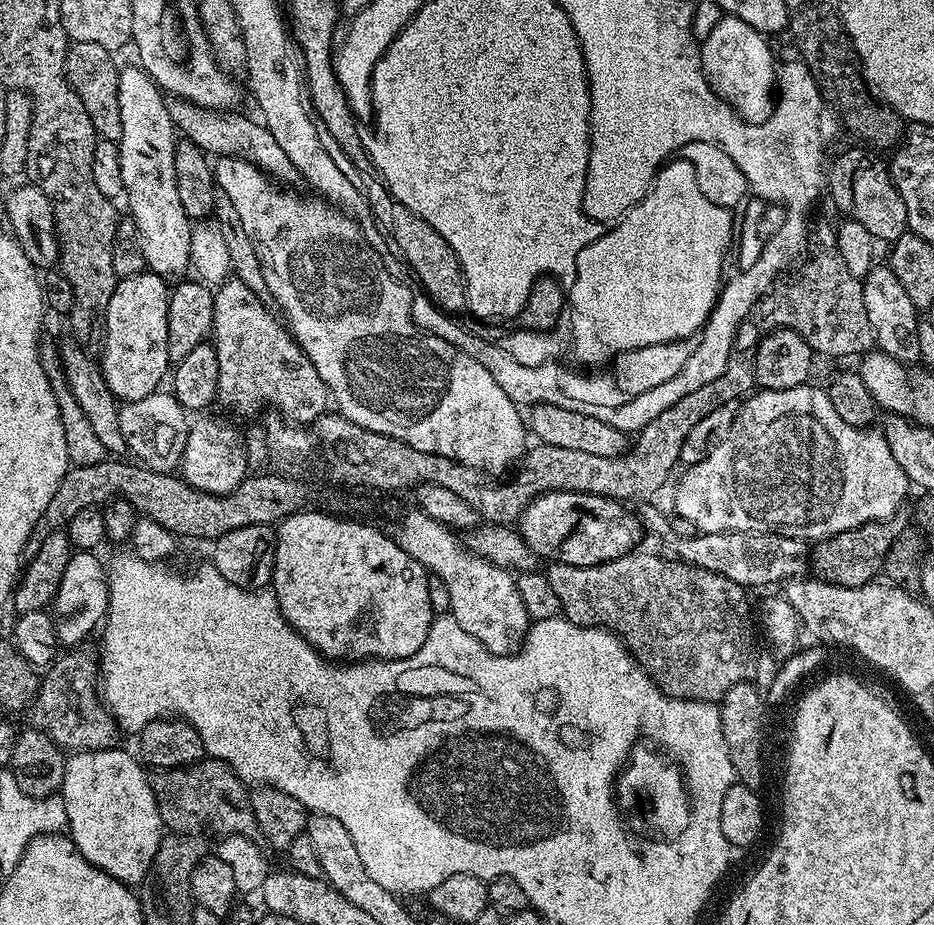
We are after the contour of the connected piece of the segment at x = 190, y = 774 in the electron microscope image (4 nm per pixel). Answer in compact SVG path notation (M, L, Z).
M202 758L197 764L188 764L184 768L160 770L151 777L151 782L160 820L169 833L204 834L209 828L220 838L245 836L256 840L260 836L249 789L232 767L220 760Z

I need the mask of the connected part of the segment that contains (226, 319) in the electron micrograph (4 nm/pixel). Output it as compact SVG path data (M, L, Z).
M237 278L226 279L214 295L212 336L218 354L216 400L236 412L256 412L269 404L288 419L285 421L300 426L315 425L316 419L329 411L328 387L318 378L314 362L301 350L281 317L259 300L256 290Z

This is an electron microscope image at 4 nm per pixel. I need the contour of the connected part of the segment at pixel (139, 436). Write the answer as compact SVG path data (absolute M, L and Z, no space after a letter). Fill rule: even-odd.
M157 390L146 394L146 398L121 403L120 425L131 455L136 455L133 457L145 468L153 468L156 472L175 473L181 467L190 427L189 418L184 416L187 416L186 409L168 390Z

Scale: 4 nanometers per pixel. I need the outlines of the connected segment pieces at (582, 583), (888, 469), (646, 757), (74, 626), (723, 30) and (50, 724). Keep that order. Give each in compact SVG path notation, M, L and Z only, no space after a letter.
M633 550L625 556L614 558L610 562L602 562L594 566L570 566L552 562L547 565L546 575L550 582L554 594L558 594L558 602L562 609L563 619L568 620L571 624L577 624L583 628L595 628L597 626L606 628L610 632L615 632L619 636L628 653L631 654L633 661L639 664L648 677L652 679L665 696L673 696L679 700L701 700L702 702L719 702L730 690L730 686L738 686L745 682L751 681L752 671L756 668L756 660L752 655L755 654L756 632L752 629L752 620L754 624L754 608L748 605L749 594L746 588L738 582L731 581L730 578L723 577L722 574L712 573L710 570L699 568L696 565L687 564L686 561L679 559L667 560L662 558L655 551L640 552Z
M811 383L802 386L794 386L790 390L770 390L760 388L753 391L751 395L743 401L736 417L736 423L730 433L730 438L725 438L719 444L714 445L706 458L697 464L689 464L683 469L680 481L676 484L676 509L675 515L687 518L689 522L694 522L697 533L706 532L726 532L726 531L762 531L776 532L778 535L788 535L790 538L800 539L805 542L819 542L830 538L834 534L842 534L846 530L854 530L858 526L868 523L870 520L890 520L897 515L900 503L908 496L910 481L902 466L898 466L898 461L894 459L894 454L890 454L890 446L886 442L883 431L872 432L871 427L855 428L850 426L850 422L842 422L838 414L834 411L834 406L830 406L830 398L823 387L812 388Z
M643 746L637 747L617 777L616 793L623 803L632 802L638 797L646 798L650 804L648 812L650 824L658 831L655 833L662 836L678 836L691 823L691 797L681 769L665 755L662 755L659 751L657 752L643 748Z
M78 550L73 553L66 571L62 574L58 594L52 603L52 617L57 641L65 647L72 648L82 641L96 626L107 617L109 604L109 586L107 567L104 562L90 550Z
M729 14L719 18L701 43L700 64L704 75L747 124L761 125L769 120L775 108L778 68L774 54L766 42L767 37L742 19Z
M68 650L47 665L35 700L27 709L31 727L47 732L48 737L69 753L99 752L117 746L118 729L111 712L98 703L98 660L95 655Z

